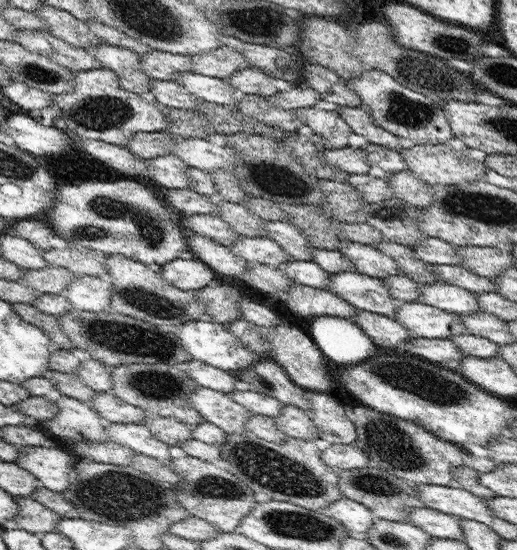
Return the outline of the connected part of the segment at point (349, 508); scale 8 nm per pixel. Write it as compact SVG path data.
M344 496L331 502L321 511L336 519L348 532L366 532L376 520L373 512Z

